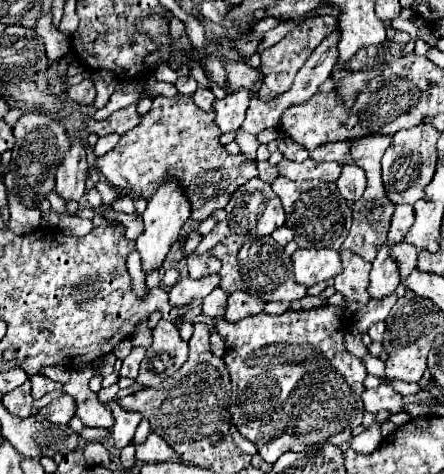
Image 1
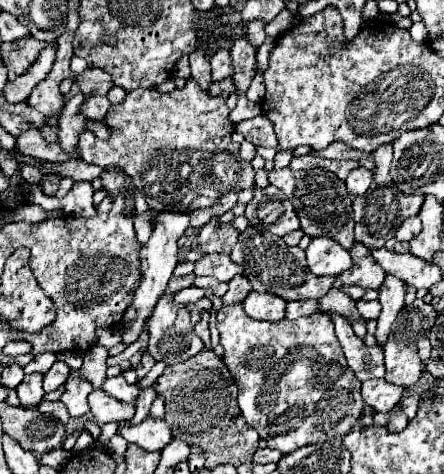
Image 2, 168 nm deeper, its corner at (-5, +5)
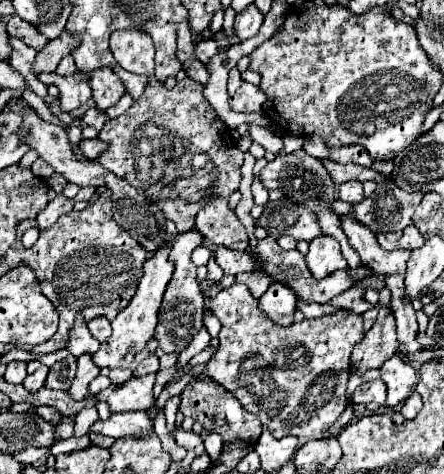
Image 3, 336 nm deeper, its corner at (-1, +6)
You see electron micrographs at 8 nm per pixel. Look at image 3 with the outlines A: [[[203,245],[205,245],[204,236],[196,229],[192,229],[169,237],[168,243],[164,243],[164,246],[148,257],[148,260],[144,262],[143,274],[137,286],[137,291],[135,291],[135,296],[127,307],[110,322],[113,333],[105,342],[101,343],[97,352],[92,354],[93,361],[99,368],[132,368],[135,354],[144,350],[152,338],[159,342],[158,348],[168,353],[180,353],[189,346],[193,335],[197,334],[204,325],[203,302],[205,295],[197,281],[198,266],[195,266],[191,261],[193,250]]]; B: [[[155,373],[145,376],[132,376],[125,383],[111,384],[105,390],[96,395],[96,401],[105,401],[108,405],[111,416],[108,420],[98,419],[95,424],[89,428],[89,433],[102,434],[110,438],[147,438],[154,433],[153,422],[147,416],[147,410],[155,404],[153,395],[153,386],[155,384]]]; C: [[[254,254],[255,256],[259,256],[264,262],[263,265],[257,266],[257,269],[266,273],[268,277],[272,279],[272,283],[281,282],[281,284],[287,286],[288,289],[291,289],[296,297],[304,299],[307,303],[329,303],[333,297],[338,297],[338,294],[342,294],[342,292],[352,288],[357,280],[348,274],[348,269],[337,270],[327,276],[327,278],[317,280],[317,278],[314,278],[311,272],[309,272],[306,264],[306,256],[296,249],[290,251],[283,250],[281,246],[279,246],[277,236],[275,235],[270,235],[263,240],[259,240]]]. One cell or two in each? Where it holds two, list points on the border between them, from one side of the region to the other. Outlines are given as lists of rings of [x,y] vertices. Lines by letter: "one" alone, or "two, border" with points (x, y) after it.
A: two, border (169, 241), (167, 257), (173, 265), (173, 270), (166, 283), (157, 314), (154, 337)
B: two, border (145, 411), (134, 410), (112, 413)
C: one

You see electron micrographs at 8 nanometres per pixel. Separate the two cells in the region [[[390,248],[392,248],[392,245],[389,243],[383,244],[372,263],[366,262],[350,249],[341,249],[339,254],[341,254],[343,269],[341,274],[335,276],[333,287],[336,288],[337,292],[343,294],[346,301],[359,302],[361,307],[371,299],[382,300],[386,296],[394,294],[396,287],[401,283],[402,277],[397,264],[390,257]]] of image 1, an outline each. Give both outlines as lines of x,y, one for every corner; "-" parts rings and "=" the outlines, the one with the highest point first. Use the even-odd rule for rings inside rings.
389,243
383,244
374,261
369,275
368,294
371,299
382,300
396,292
401,283
401,274
398,266
390,257
=
341,249
339,254
343,269
341,274
335,276
333,287
343,294
346,301
359,302
362,307
371,300
368,286
372,263
366,262
350,249

